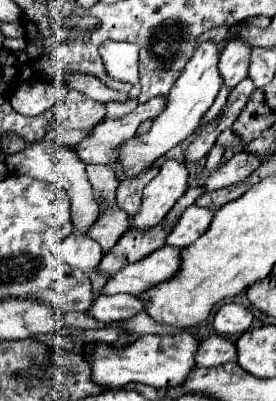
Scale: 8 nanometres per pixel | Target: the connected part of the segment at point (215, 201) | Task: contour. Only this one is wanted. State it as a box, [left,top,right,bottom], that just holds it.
[195,179,253,211]

